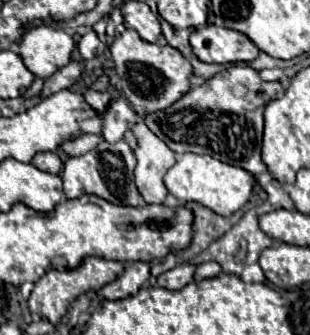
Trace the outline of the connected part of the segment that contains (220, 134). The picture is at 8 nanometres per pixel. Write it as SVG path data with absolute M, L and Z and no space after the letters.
M236 64L210 78L206 84L192 88L168 110L148 114L144 122L176 154L210 154L216 156L216 160L240 166L256 176L260 172L266 172L266 166L260 158L260 144L264 126L262 112L270 94L284 94L282 84L268 84L260 80L260 76L256 76L254 68Z

